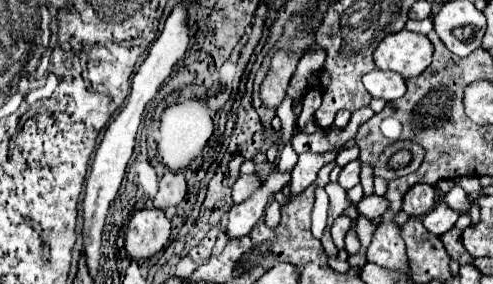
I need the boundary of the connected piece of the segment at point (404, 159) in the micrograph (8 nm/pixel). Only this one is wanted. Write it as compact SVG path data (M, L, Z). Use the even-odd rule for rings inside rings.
M397 151L389 162L389 166L393 169L401 169L407 166L412 160L412 154L409 151ZM397 164L399 164L399 168L397 168Z

